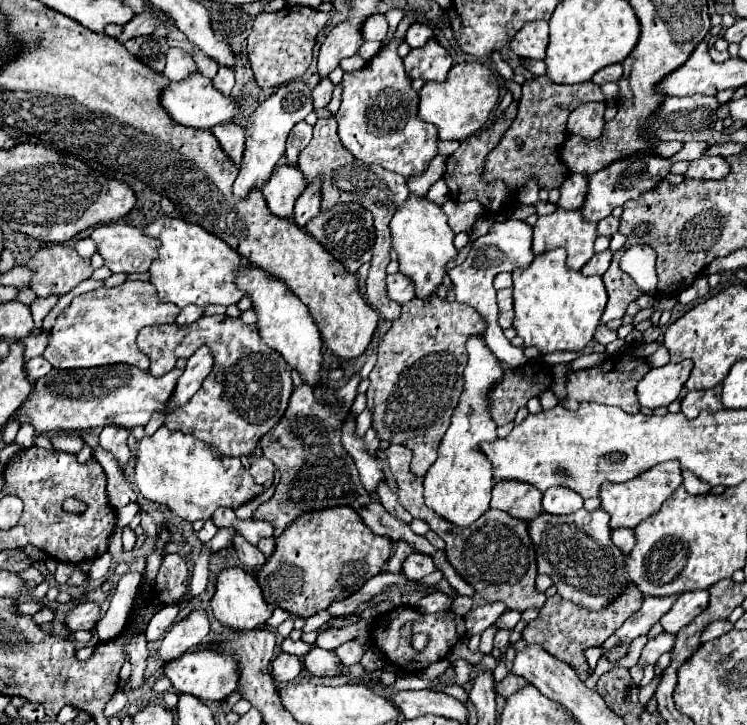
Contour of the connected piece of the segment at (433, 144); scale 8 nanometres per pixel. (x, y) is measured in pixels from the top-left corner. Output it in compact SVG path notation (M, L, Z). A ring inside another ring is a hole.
M403 40L385 44L369 62L357 72L343 74L341 108L335 114L337 132L343 146L365 164L379 164L385 170L397 172L405 178L423 174L437 154L437 128L419 120L419 94L411 88L411 78L403 70L403 60L397 48Z

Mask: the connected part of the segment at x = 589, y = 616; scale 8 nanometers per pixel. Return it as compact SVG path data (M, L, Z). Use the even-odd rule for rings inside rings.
M629 582L629 586L621 592L621 598L617 598L617 602L613 602L613 606L605 606L605 610L599 610L599 612L577 606L569 600L563 600L559 594L555 594L551 600L545 602L539 616L525 626L522 638L527 644L543 646L549 654L553 654L555 658L573 666L573 670L577 670L577 676L581 680L587 680L591 676L591 672L589 672L589 664L585 658L585 650L591 646L601 646L617 628L621 628L621 624L633 612L637 612L641 608L641 602L643 602L643 594L641 594L641 590L637 590L637 586L633 582Z

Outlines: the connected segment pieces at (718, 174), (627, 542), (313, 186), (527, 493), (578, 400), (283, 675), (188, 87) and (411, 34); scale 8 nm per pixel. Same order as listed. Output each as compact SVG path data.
M703 156L689 164L683 178L685 180L689 180L689 178L721 180L721 178L725 178L725 174L729 174L729 164L721 156Z
M621 528L621 530L611 530L611 538L613 538L613 544L627 556L633 546L635 546L635 534L633 530L629 528Z
M315 178L297 198L293 220L297 222L297 226L303 228L313 216L317 216L319 210L321 210L321 178Z
M497 482L493 486L491 508L503 510L519 520L531 522L537 514L543 514L541 492L525 482Z
M631 350L609 356L599 366L577 370L569 376L567 398L565 398L563 406L567 406L569 410L577 410L579 404L583 404L583 402L597 402L597 404L607 404L607 406L619 406L629 414L635 414L641 410L637 394L635 394L635 386L649 370L651 370L651 366L647 364L647 360L643 356L631 354Z
M281 652L275 660L273 660L273 678L275 682L279 684L289 684L293 682L301 672L301 660L297 656L291 656L291 654L285 654Z
M191 74L181 82L171 82L171 86L161 94L161 104L175 122L203 130L211 130L217 124L229 122L241 112L241 104L231 96L223 96L203 74Z
M413 24L413 26L407 30L405 42L407 42L411 48L421 48L421 46L425 46L433 36L435 36L435 34L433 34L433 30L431 30L427 24Z

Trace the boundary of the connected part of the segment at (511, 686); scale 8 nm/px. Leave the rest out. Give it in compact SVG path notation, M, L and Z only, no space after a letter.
M507 674L501 682L495 682L495 692L497 692L499 696L507 698L509 694L515 694L517 690L521 690L521 688L525 688L525 686L527 686L525 678L517 678L517 676L513 676L513 674Z

